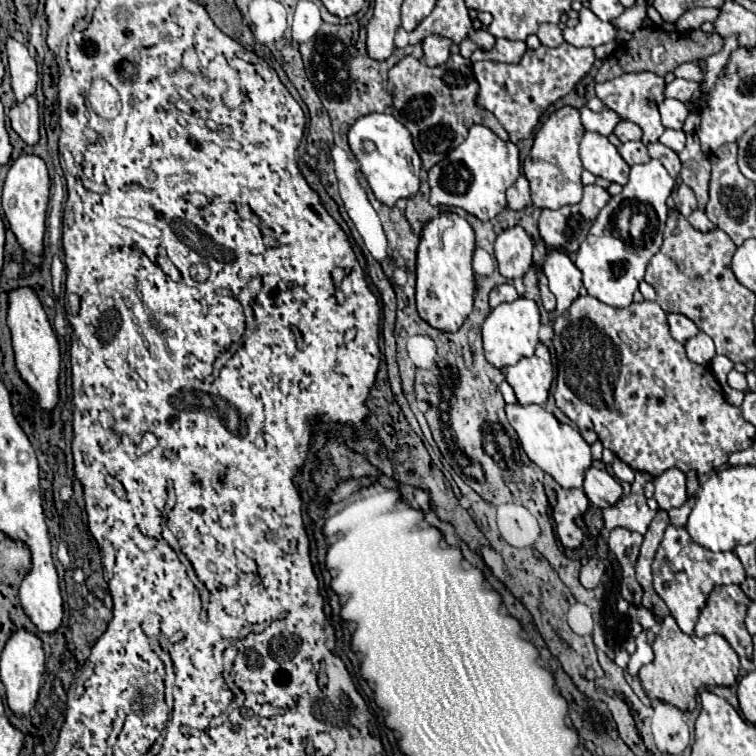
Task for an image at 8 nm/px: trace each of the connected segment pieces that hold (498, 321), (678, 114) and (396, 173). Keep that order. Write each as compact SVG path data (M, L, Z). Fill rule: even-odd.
M517 298L515 302L499 304L483 324L485 358L499 370L517 364L525 356L533 356L539 344L539 308L533 300Z
M665 98L665 102L659 106L659 112L661 112L661 124L671 130L681 130L683 122L689 114L687 106L673 98Z
M367 114L359 118L349 130L349 146L355 154L361 174L365 176L373 196L385 204L395 206L401 198L413 198L421 186L421 158L413 146L409 130L391 114Z

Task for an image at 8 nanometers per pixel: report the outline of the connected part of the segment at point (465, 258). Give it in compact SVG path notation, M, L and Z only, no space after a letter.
M443 212L435 220L431 220L423 230L423 238L417 250L417 312L427 324L441 332L457 332L473 310L473 252L475 232L457 214Z

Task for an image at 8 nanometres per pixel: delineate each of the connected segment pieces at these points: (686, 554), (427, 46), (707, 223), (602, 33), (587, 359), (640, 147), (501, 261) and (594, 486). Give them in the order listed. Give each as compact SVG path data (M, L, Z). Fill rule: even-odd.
M675 526L667 528L665 538L653 562L653 584L657 594L667 604L671 616L679 622L679 628L685 634L693 634L697 616L701 614L701 608L705 608L705 600L709 600L709 592L715 586L729 586L743 582L745 582L745 570L741 560L733 552L715 554L695 544L685 528L675 528Z
M427 36L423 40L423 52L425 52L425 64L437 66L443 64L451 54L453 42L443 36Z
M693 210L687 220L689 220L689 224L691 224L693 228L697 228L699 232L711 232L711 230L715 230L715 224L713 224L713 222L705 216L705 212L701 212L701 210Z
M589 8L579 10L579 24L575 28L565 28L563 38L573 46L601 46L615 40L615 26L611 22L599 20Z
M581 294L553 322L553 346L557 354L555 402L559 410L579 426L595 430L605 448L629 464L633 470L659 476L667 468L707 474L727 464L733 452L749 448L755 440L755 426L745 422L741 410L727 404L721 384L705 366L693 364L685 356L685 346L673 340L667 314L657 302L633 302L627 308L611 308L589 294Z
M639 140L621 144L621 146L619 146L619 154L621 154L621 158L623 158L629 166L633 166L633 164L645 164L645 162L651 160L649 154L647 154L645 144L639 142Z
M521 226L503 230L495 240L495 258L499 272L507 280L523 278L525 272L531 268L531 252L533 240L525 234Z
M599 468L587 470L583 490L585 490L589 502L601 510L617 504L617 500L621 500L621 496L623 496L621 484L607 470L599 470Z

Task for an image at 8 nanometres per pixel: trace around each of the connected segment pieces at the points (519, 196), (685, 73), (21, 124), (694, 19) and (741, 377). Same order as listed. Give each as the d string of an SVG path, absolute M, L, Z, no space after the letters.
M519 176L519 180L507 188L507 204L511 210L523 210L531 206L529 182L525 180L525 176Z
M696 62L684 63L673 70L675 78L683 78L683 80L693 80L693 82L699 82L699 68L697 68Z
M29 96L25 102L15 104L9 112L9 120L11 128L27 146L35 146L39 142L39 104L35 96Z
M693 8L689 12L685 12L685 16L681 16L681 20L677 20L673 26L679 32L689 32L699 28L703 22L711 22L713 18L717 18L719 10L715 8Z
M731 370L729 376L727 376L727 380L729 380L729 386L731 386L731 388L741 390L741 392L747 392L747 380L745 380L745 374L739 374L737 370Z

